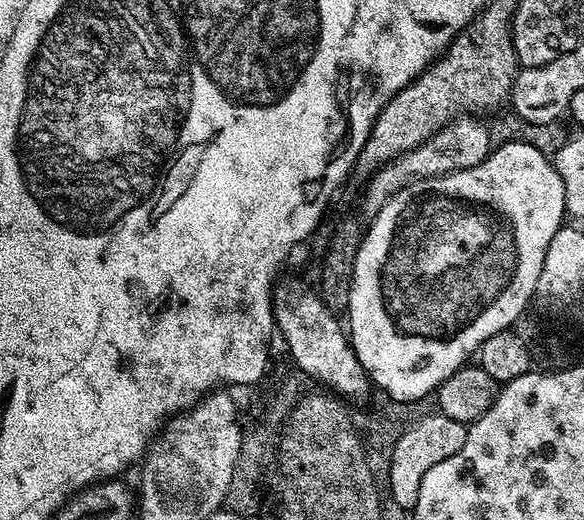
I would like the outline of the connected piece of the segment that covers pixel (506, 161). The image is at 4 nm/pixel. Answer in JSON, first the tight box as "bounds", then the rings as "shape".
{"bounds":[347,142,567,402],"shape":[[[512,142],[513,144],[505,144],[502,148],[494,147],[490,151],[489,156],[485,161],[479,163],[477,166],[471,166],[470,169],[461,169],[458,172],[447,173],[445,176],[427,177],[425,179],[415,179],[412,183],[401,188],[398,192],[379,210],[377,216],[372,217],[371,223],[373,224],[364,229],[361,237],[361,249],[355,258],[355,274],[353,275],[353,285],[351,286],[351,298],[349,299],[349,306],[347,315],[349,315],[349,324],[347,320],[347,335],[352,343],[355,354],[359,358],[359,362],[365,368],[365,375],[370,381],[373,380],[390,396],[390,401],[393,402],[416,402],[424,400],[430,395],[438,386],[443,383],[447,378],[451,378],[451,374],[455,374],[466,363],[465,356],[472,357],[477,349],[481,347],[483,342],[487,342],[487,338],[491,338],[491,334],[499,334],[506,330],[512,329],[513,324],[525,312],[525,307],[530,307],[533,291],[539,282],[539,274],[543,270],[543,262],[547,254],[547,246],[551,246],[551,238],[555,238],[555,234],[563,226],[561,219],[566,219],[567,213],[565,211],[565,195],[563,194],[563,182],[559,178],[556,168],[553,166],[553,161],[550,157],[545,156],[535,146],[524,142]]]}

